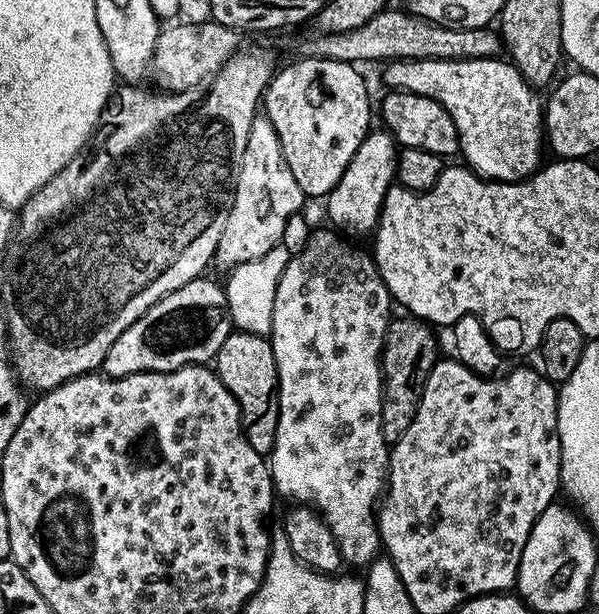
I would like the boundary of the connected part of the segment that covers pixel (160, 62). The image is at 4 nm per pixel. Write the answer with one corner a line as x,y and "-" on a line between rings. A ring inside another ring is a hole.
209,19
196,24
171,22
160,27
155,53
151,59
150,75
164,92
184,92
207,83
240,51
240,33
229,26
221,26
-
179,23
179,24
175,24
-
168,27
168,28
167,28

